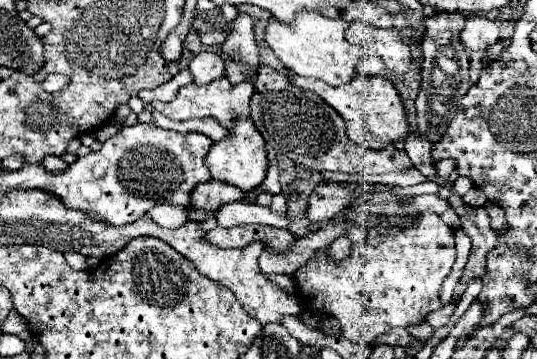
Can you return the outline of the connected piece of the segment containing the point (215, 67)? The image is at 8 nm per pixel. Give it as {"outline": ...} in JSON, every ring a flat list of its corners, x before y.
{"outline":[[209,51,197,53,193,57,193,61,189,63,189,69,193,73,193,81,207,83,207,81,215,81,215,79,223,77,225,65,227,65,227,59,223,59,223,57,225,55,221,55,219,51,217,53,209,53]]}

